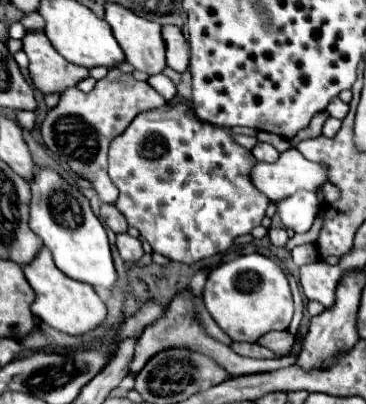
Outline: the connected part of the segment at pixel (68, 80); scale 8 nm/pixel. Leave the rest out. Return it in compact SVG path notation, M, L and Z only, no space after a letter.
M28 31L22 39L24 51L30 59L32 83L42 93L62 93L88 77L88 69L66 61L48 41L44 31Z

